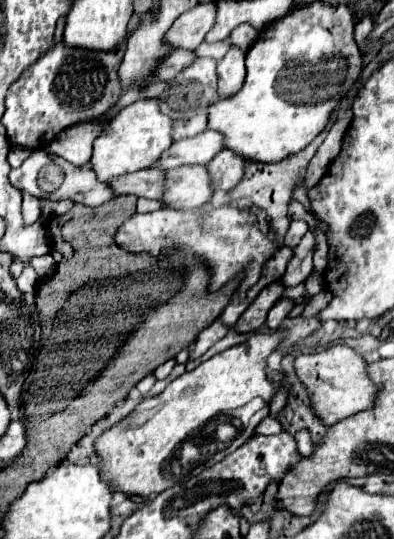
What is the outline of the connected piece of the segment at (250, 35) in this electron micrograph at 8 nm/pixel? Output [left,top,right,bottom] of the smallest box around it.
[230,25,258,53]

